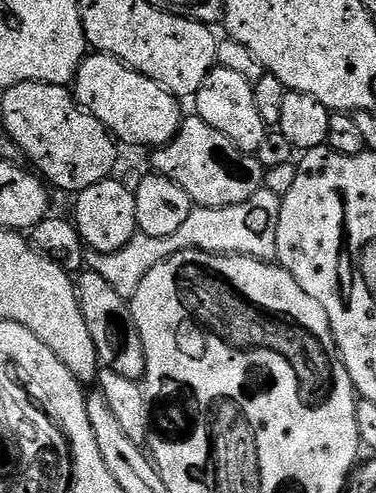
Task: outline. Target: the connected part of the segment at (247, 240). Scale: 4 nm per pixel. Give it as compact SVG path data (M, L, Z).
M265 188L257 191L245 204L233 204L229 208L193 208L185 216L185 224L173 232L173 236L149 236L137 232L125 248L112 254L88 253L85 258L86 269L97 272L117 292L117 296L130 300L137 292L137 284L153 272L161 260L182 250L204 250L210 254L240 254L246 258L260 258L270 262L277 252L277 220L283 207L280 195Z

